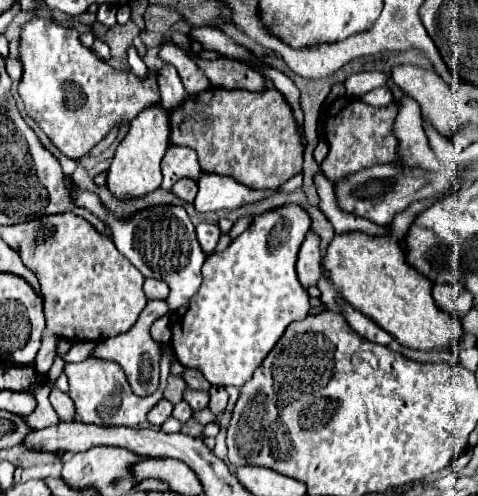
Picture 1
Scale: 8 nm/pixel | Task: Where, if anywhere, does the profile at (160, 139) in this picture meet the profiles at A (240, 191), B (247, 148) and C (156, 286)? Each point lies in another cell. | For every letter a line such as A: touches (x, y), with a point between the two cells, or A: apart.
A: apart
B: touches (169, 128)
C: apart

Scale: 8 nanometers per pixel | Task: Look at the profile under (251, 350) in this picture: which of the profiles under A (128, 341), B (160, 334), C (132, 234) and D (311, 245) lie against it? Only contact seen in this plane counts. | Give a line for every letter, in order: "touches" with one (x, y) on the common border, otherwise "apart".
A: touches (173, 351)
B: touches (171, 335)
C: touches (201, 279)
D: touches (296, 260)

